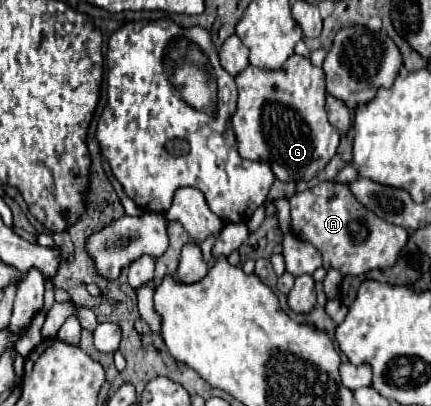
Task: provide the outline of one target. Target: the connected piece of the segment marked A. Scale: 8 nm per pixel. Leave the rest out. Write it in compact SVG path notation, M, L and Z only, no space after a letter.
M326 181L302 193L294 193L290 197L290 209L292 233L302 241L310 241L322 253L324 269L334 267L344 275L362 275L376 267L390 267L408 239L408 231L404 227L372 215L372 211L352 197L344 183Z

